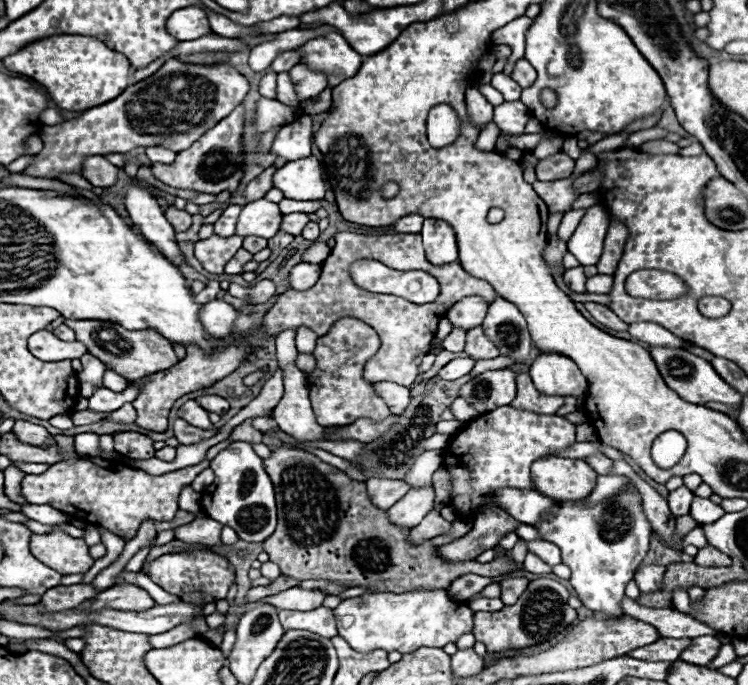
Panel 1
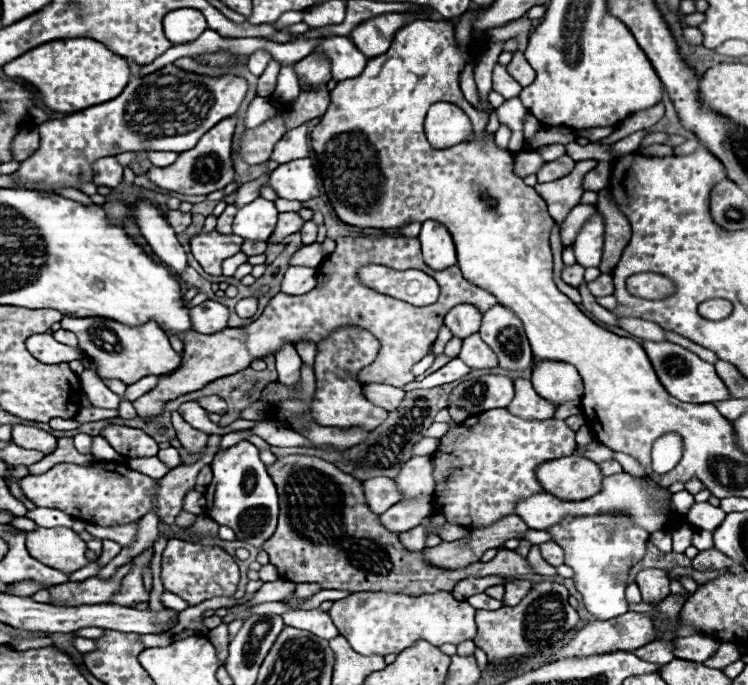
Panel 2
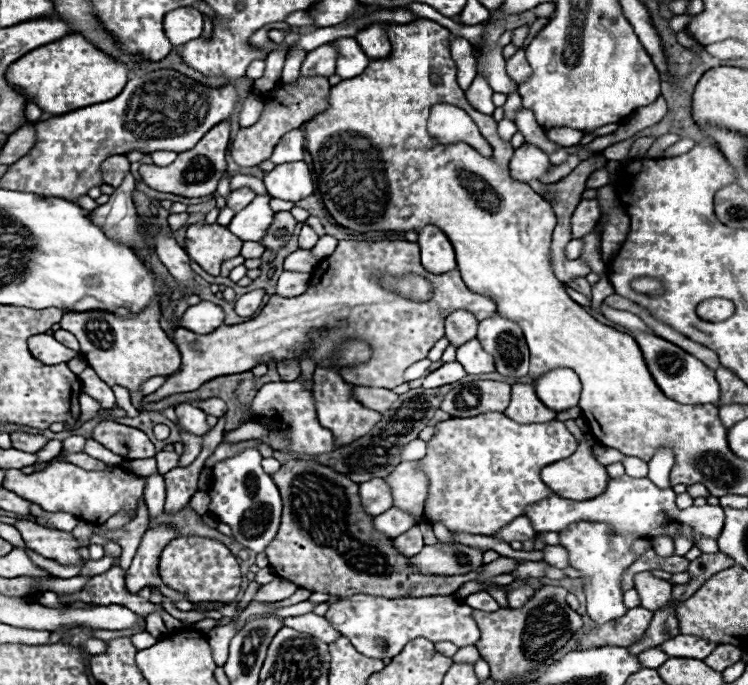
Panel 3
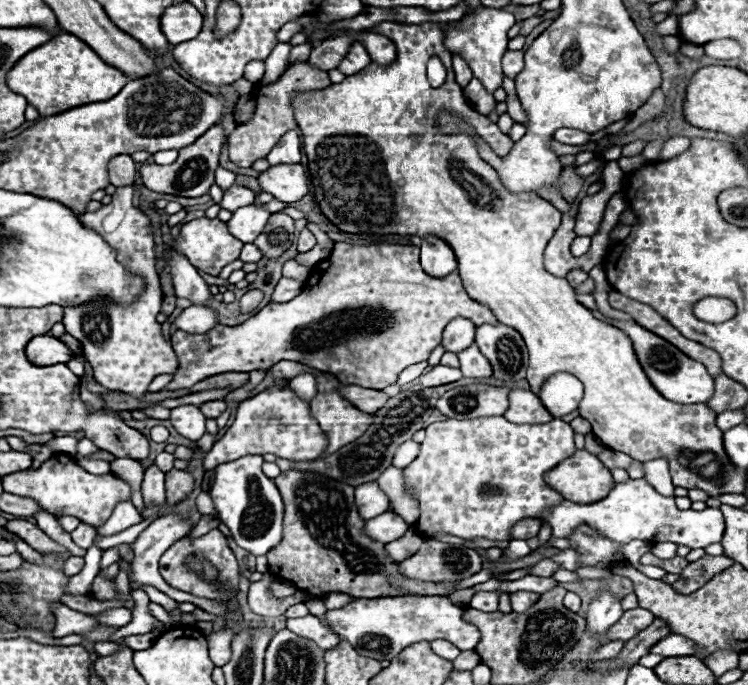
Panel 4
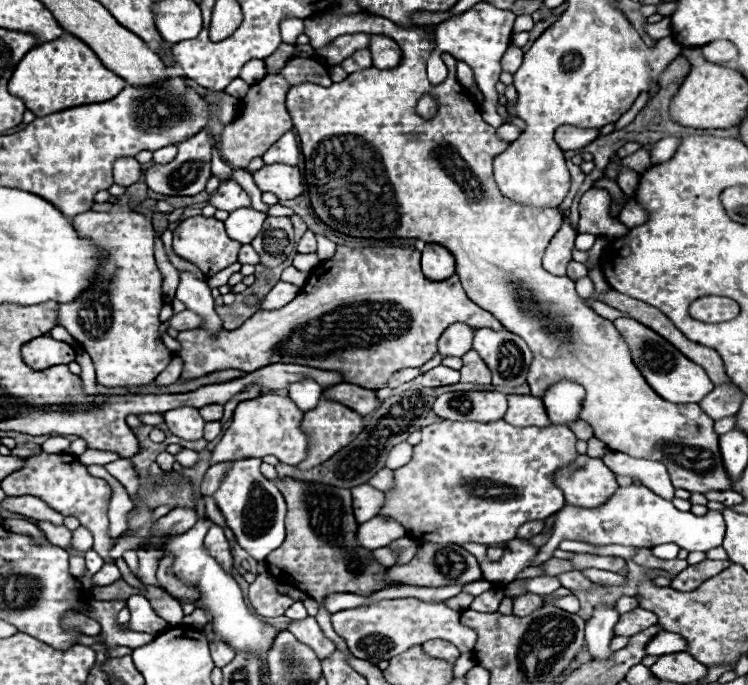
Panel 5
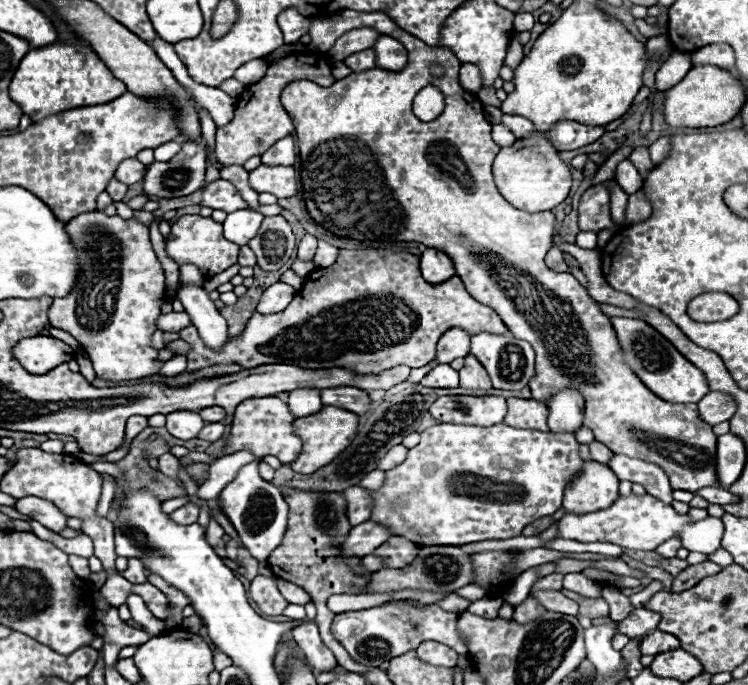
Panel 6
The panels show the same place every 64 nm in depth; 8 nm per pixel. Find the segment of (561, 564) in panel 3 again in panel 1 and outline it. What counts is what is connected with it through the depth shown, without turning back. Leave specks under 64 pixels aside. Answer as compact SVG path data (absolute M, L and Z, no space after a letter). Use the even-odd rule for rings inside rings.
M536 540L536 542L526 542L528 544L528 550L530 552L534 552L534 554L538 554L546 564L550 564L550 566L556 566L556 564L560 564L560 548L556 546L556 544L552 544L552 542L546 542L546 540Z

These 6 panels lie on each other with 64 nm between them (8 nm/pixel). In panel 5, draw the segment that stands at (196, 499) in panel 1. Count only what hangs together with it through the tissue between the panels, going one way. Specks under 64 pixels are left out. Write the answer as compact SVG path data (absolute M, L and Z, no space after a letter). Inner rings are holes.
M204 498L204 502L206 502L206 516L208 516L212 522L216 522L218 526L222 526L222 528L228 528L228 524L226 524L226 520L224 520L222 512L218 510L218 506L216 506L214 498Z

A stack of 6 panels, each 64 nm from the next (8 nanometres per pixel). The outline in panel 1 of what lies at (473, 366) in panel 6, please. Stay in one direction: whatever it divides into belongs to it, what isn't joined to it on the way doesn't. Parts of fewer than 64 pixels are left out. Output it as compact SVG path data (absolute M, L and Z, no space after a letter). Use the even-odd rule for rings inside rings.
M474 328L474 330L468 330L466 332L466 346L464 346L464 352L472 358L472 360L492 360L492 358L498 358L498 348L484 336L482 328Z

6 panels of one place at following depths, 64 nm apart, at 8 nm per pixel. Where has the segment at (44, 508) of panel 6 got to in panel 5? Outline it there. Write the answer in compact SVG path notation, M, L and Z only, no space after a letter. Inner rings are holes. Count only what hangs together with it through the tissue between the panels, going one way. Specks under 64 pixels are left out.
M8 496L2 502L2 508L10 510L10 512L16 512L16 514L22 514L26 518L52 522L54 526L64 524L64 516L60 512L56 512L54 508L50 508L46 502L42 502L36 496Z

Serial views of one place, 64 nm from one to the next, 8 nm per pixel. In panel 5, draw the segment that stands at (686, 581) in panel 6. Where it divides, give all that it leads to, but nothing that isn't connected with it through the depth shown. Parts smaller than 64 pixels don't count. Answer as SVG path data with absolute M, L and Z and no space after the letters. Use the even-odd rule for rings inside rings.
M704 560L696 566L688 566L678 576L674 576L670 588L678 590L678 592L690 592L698 584L702 584L704 580L708 580L708 578L716 576L718 572L726 570L726 566L730 566L730 560Z

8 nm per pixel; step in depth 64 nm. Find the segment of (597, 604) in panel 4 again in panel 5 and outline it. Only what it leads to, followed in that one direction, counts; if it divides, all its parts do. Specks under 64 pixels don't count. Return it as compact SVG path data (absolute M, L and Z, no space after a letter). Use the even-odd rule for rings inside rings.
M608 606L592 614L586 624L586 646L594 660L608 660L614 652L610 650L610 640L614 638L614 624L618 622L618 612Z

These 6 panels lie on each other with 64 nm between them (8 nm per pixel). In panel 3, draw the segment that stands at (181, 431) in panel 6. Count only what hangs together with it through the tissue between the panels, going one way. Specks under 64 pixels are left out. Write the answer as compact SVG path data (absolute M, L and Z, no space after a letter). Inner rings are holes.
M192 404L176 406L176 418L178 418L178 424L194 436L204 436L210 430L210 426L206 422L206 414Z

